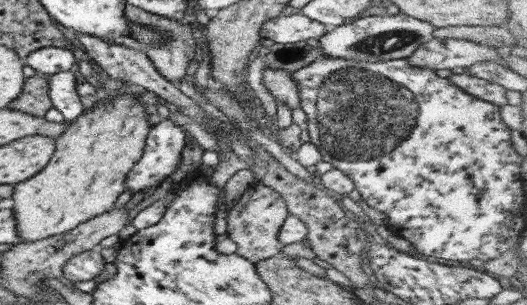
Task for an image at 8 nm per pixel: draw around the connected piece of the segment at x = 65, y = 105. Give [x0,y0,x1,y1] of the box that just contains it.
[50,70,86,123]

